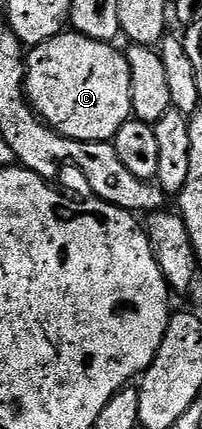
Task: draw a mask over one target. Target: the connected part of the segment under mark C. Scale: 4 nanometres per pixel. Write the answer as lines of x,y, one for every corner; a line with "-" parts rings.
64,32
53,36
49,40
45,40
39,46
30,47
29,53
26,55
27,63
27,81
25,83
25,93
27,101
32,110
47,123
48,126
58,134
63,134
66,138
71,138
75,142
111,142
117,136
117,132
126,122
132,121
131,113
131,77
129,76
129,60
126,53
122,49
118,50
118,45
110,42
102,42
101,40
93,40
84,34
74,32

